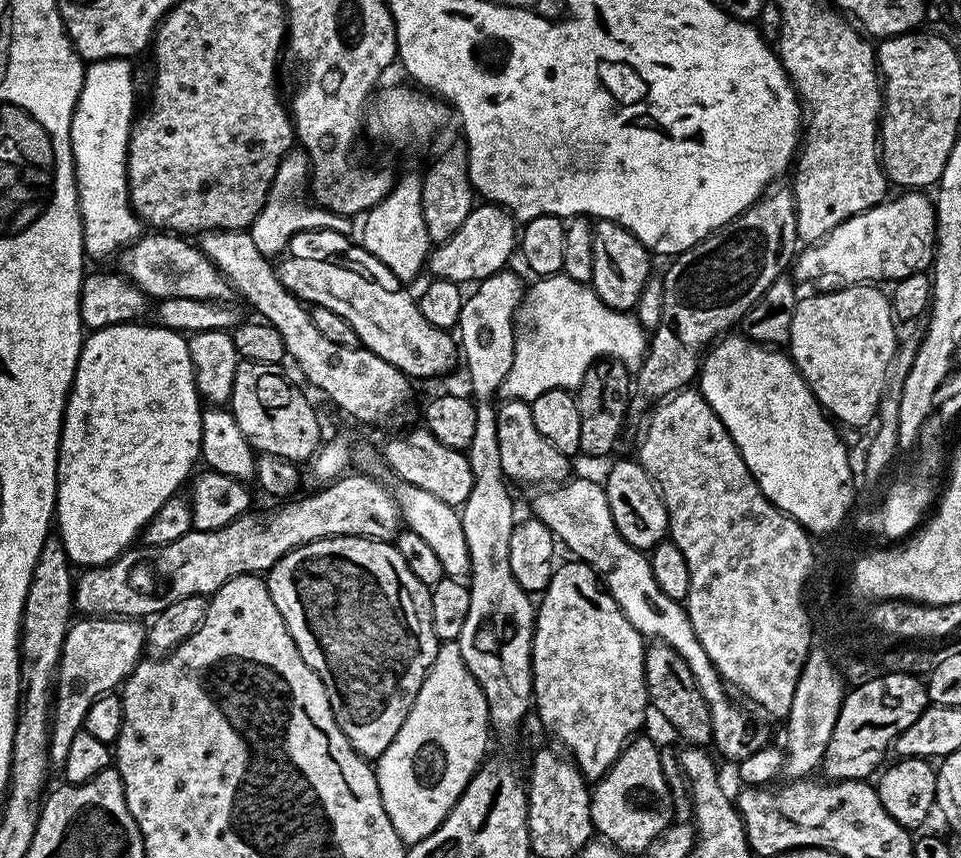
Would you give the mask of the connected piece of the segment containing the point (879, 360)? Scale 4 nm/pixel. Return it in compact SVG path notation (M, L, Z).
M861 283L836 289L837 292L824 292L821 296L808 296L805 300L803 297L797 303L787 347L797 370L812 387L816 401L829 417L841 425L844 423L852 428L860 428L877 419L880 401L889 387L891 365L900 344L896 338L897 325L891 299L885 293L883 296L879 287Z

